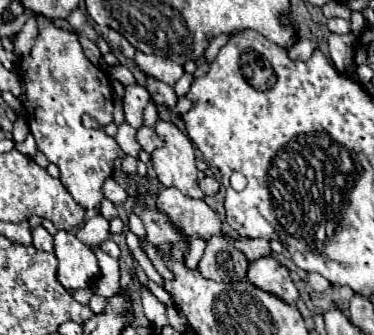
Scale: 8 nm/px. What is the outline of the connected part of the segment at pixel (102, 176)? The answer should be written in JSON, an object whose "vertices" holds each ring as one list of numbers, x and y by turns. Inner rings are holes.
{"vertices":[[38,19,38,39,24,59,24,67,20,69,22,83,26,87,26,111,28,111,28,127,36,137,38,149,48,157,50,163,58,165,60,181,74,197,78,205,88,211,100,207,102,201,102,183,110,177,114,161,124,155,118,143,108,137,104,131,82,127,82,115,92,115,100,125,108,125,112,121,112,91,108,74,94,67,74,33,56,29,48,19]]}

